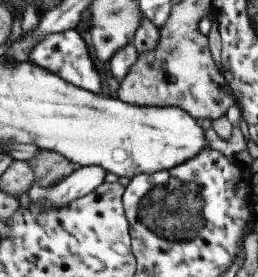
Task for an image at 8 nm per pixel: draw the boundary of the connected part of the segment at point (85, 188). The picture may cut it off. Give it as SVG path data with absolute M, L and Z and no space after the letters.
M82 166L53 186L33 184L27 194L33 202L47 204L51 208L63 208L71 200L93 192L104 182L106 174L106 170L100 166Z

